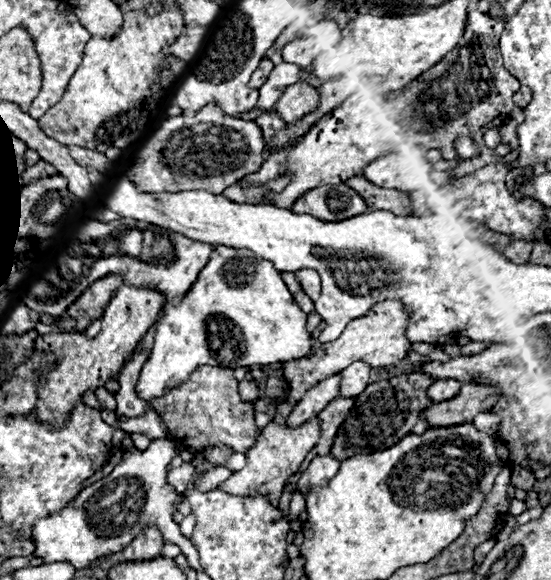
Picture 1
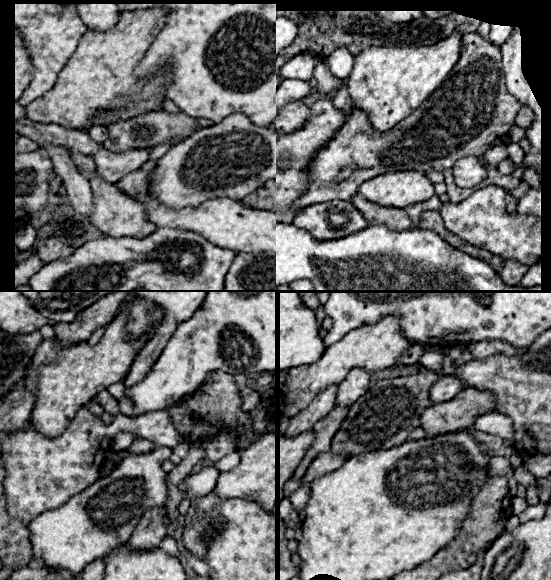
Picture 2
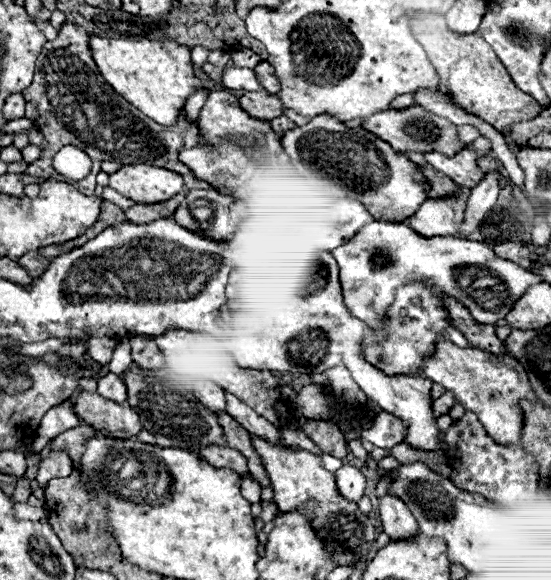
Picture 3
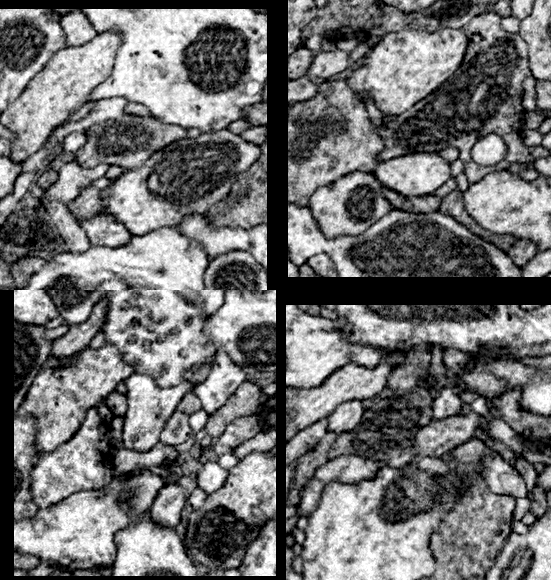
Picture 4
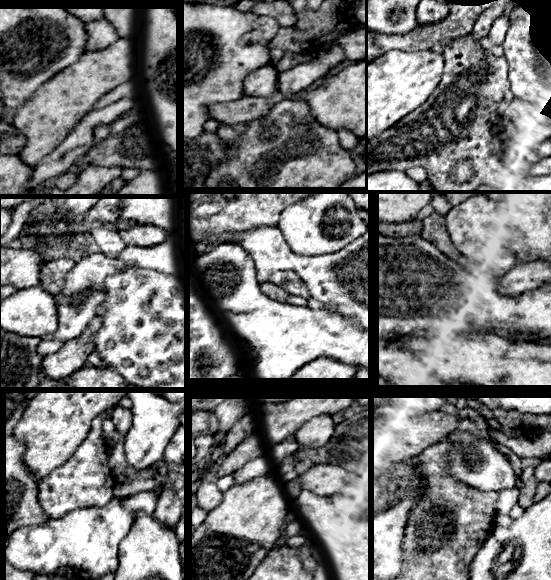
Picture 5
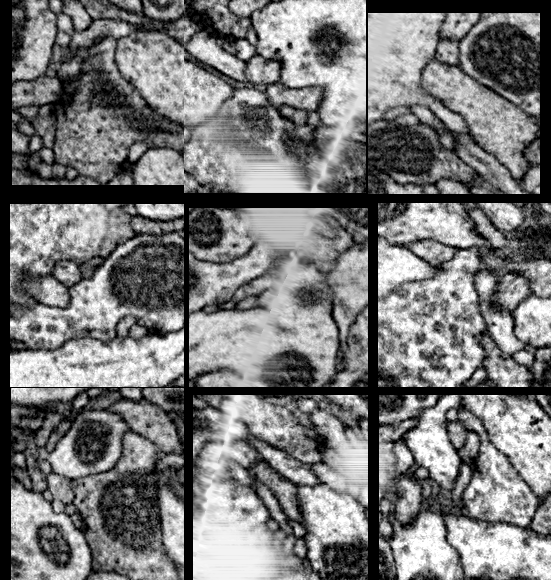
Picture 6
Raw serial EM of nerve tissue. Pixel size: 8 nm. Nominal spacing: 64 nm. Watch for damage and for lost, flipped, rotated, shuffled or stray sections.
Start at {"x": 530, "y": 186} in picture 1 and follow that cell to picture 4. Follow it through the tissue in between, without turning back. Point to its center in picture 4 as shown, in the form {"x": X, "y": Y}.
{"x": 547, "y": 167}

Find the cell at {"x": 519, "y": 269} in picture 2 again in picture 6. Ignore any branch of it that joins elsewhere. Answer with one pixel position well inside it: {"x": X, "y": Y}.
{"x": 67, "y": 273}

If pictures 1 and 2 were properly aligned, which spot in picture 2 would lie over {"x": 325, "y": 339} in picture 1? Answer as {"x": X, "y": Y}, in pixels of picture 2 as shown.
{"x": 332, "y": 340}

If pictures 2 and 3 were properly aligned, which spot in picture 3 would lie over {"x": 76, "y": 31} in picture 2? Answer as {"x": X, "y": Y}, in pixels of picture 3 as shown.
{"x": 488, "y": 28}

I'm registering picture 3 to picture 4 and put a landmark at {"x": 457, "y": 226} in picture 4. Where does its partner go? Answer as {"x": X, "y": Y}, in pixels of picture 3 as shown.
{"x": 105, "y": 239}

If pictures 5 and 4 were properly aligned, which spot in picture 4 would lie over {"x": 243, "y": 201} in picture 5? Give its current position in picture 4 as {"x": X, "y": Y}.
{"x": 251, "y": 206}

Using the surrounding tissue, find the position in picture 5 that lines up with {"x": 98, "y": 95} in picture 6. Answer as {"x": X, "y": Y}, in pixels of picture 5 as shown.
{"x": 457, "y": 114}

